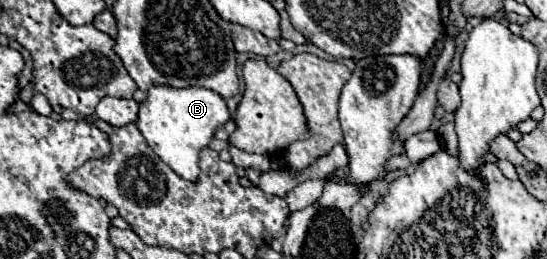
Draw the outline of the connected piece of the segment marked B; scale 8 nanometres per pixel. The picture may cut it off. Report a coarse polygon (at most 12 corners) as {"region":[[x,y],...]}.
{"region":[[151,85],[137,127],[195,181],[199,151],[229,111],[203,87]]}

